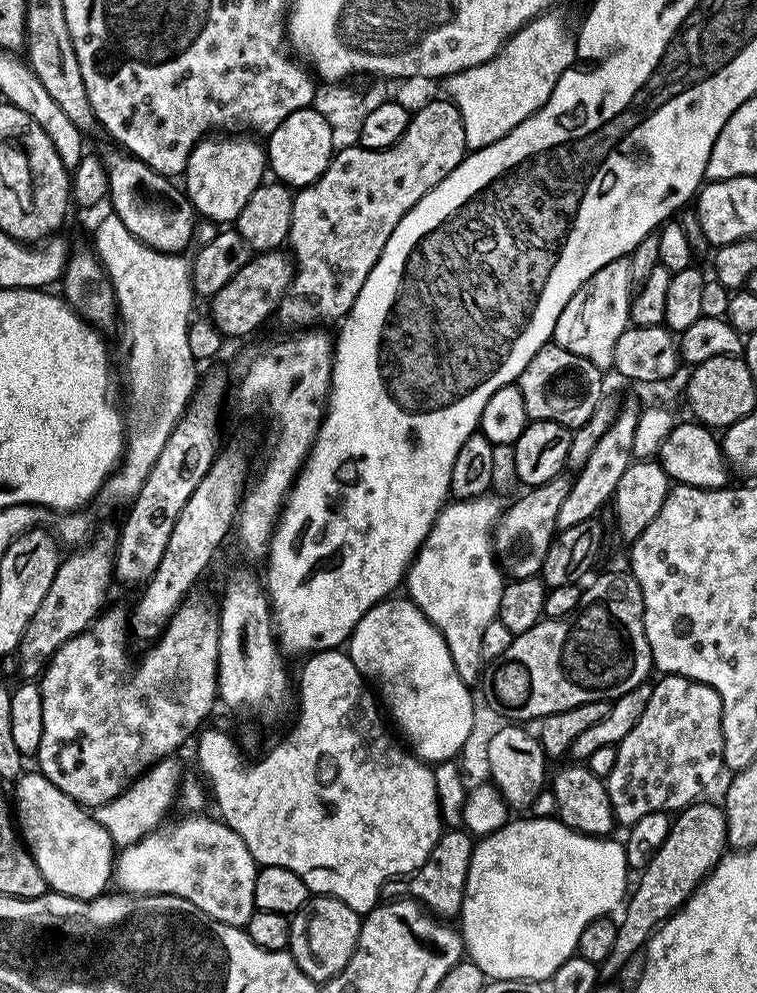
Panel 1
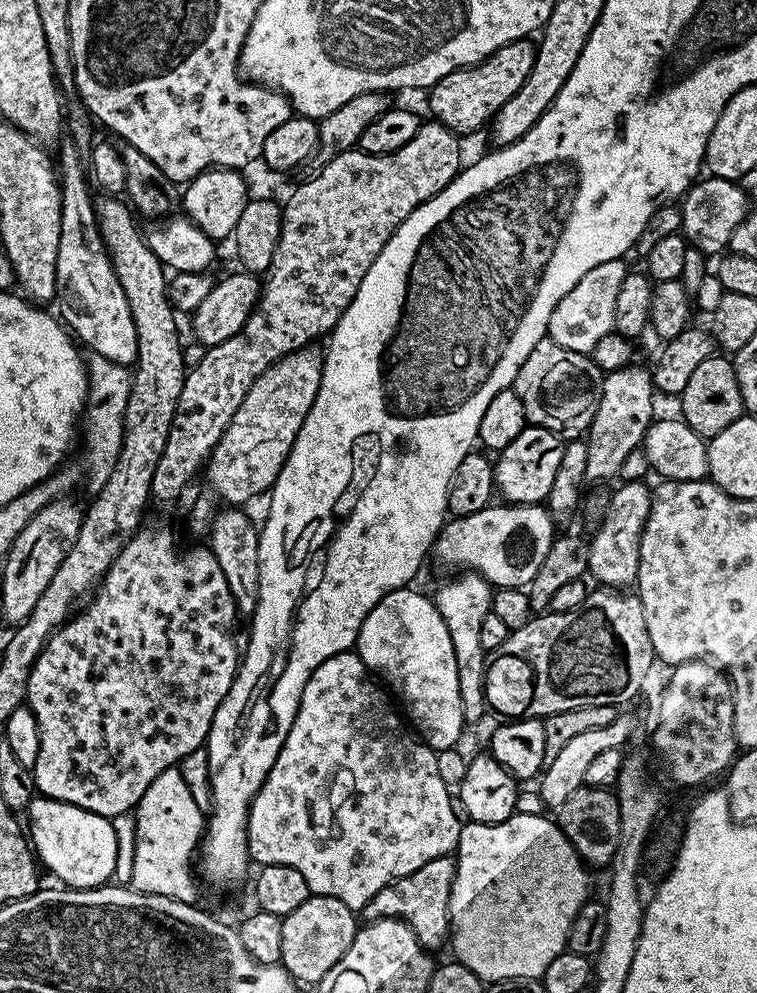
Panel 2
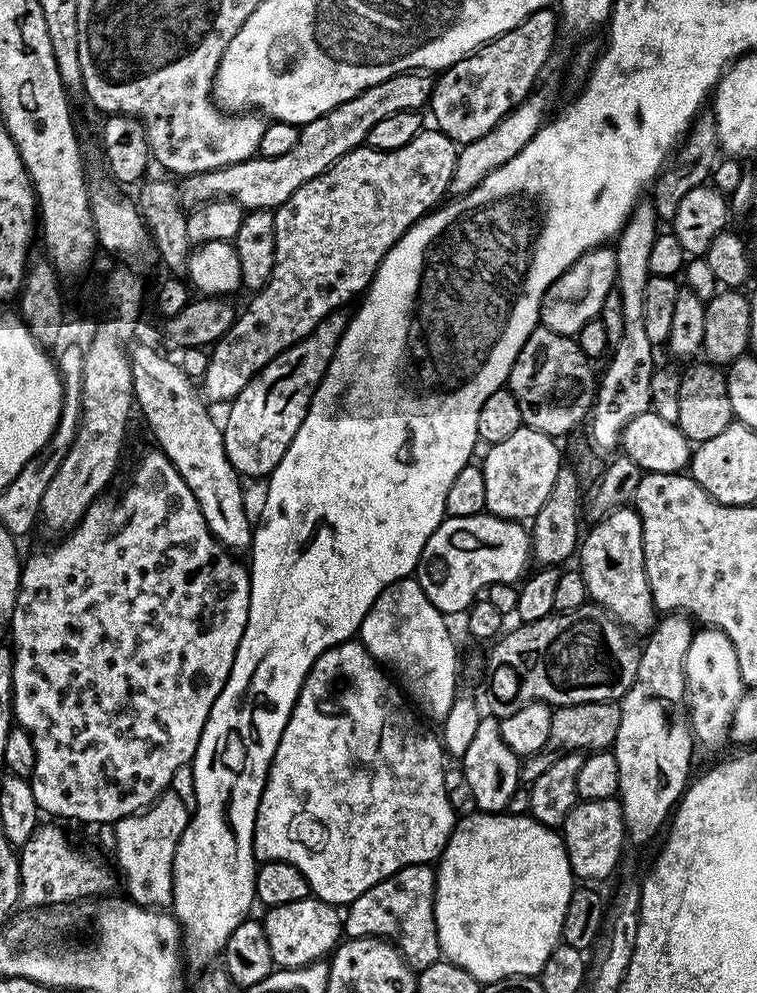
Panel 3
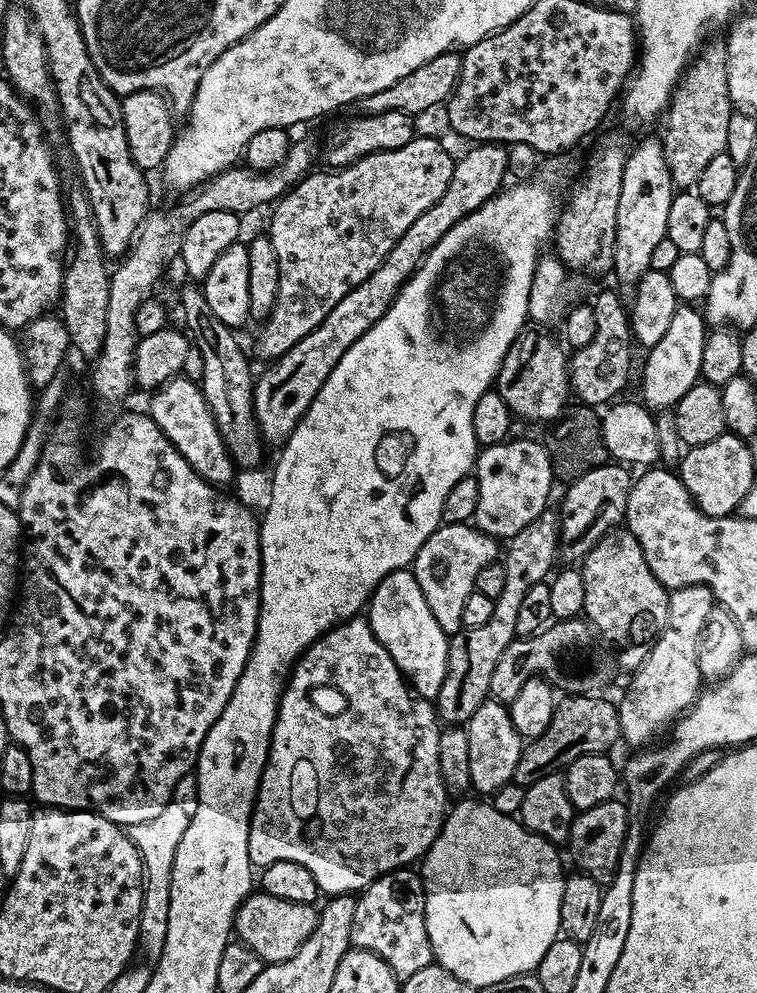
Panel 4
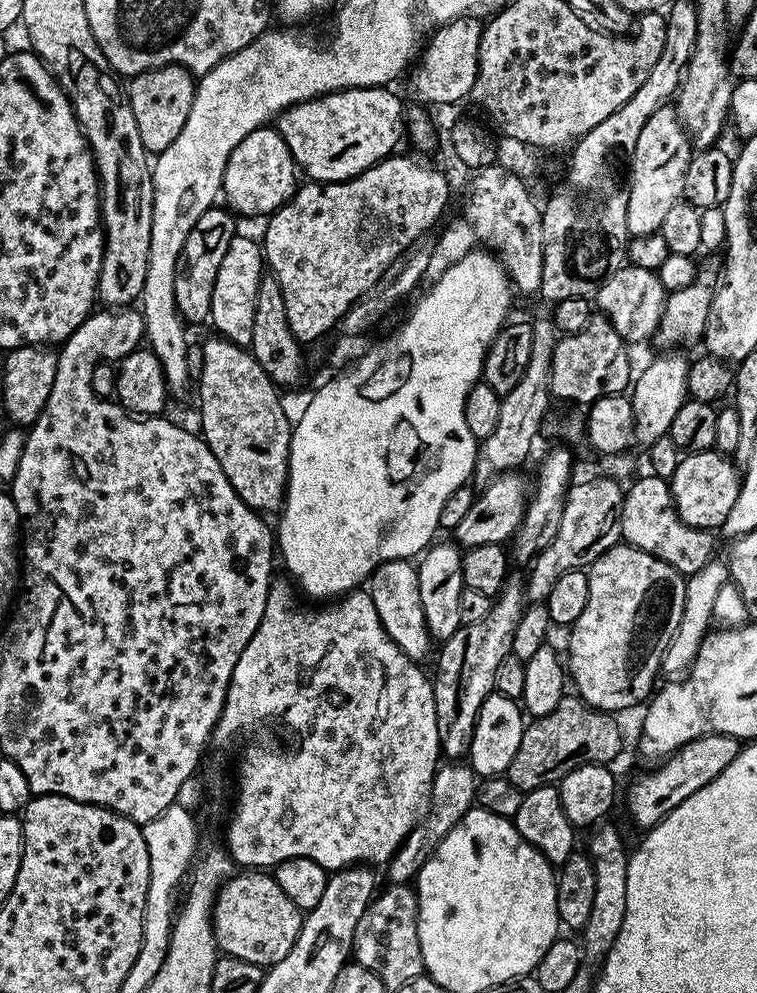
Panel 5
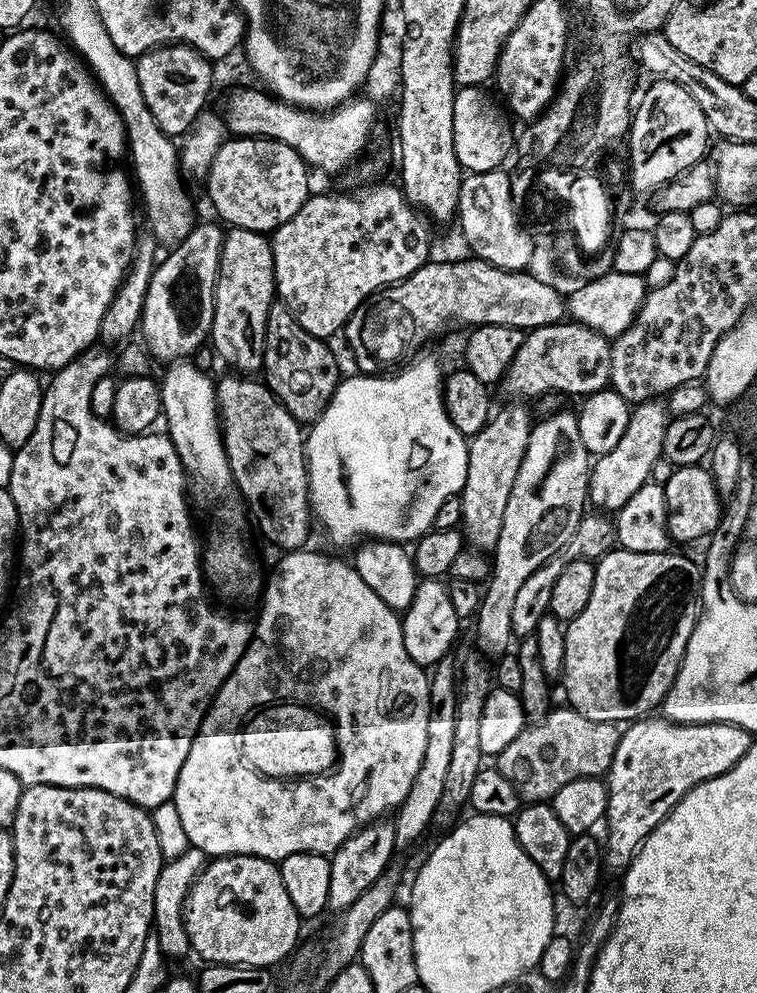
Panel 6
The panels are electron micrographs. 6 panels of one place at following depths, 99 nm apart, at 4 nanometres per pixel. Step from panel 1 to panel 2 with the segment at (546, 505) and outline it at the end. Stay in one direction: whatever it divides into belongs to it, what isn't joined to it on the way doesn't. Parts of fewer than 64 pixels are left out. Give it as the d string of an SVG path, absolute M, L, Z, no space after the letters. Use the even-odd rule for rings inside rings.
M511 502L503 505L505 508L489 506L478 510L478 514L457 516L449 519L441 528L434 545L434 556L444 564L449 564L456 570L471 570L483 576L489 584L499 588L523 589L538 574L538 566L550 554L550 546L558 535L557 525L554 523L551 512L543 503L539 504L514 504Z

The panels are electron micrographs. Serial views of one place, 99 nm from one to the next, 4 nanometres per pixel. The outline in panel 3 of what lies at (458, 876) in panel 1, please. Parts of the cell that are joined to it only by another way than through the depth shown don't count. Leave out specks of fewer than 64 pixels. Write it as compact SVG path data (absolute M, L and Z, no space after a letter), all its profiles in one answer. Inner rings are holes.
M411 864L370 886L366 894L358 894L358 898L347 905L342 916L343 935L354 940L367 936L374 940L386 940L398 949L400 957L413 970L434 966L434 962L442 959L434 914L435 901L435 867L432 864Z

